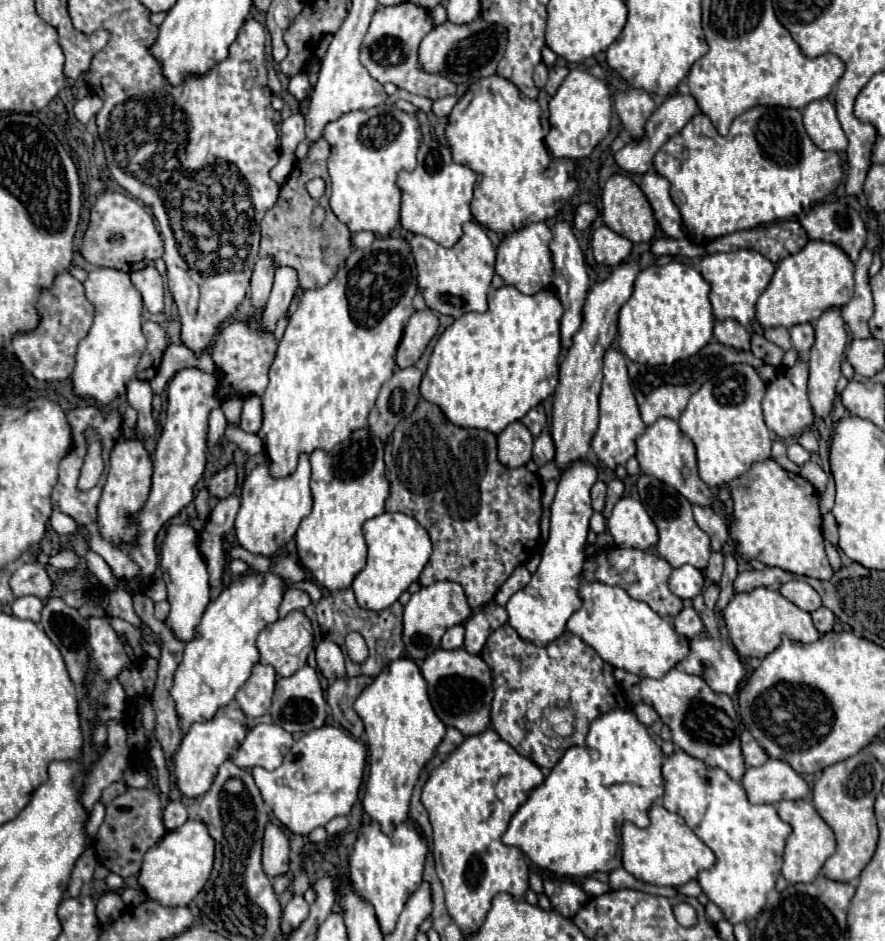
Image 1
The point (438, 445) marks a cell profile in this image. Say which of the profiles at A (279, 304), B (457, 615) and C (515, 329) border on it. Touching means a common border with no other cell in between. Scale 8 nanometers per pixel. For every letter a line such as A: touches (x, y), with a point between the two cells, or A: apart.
A: apart
B: touches (458, 584)
C: touches (453, 422)

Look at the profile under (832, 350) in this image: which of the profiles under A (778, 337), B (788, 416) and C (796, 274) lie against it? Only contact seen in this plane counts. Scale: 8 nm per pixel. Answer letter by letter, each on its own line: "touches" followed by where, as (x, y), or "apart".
A: apart
B: touches (807, 392)
C: touches (823, 312)

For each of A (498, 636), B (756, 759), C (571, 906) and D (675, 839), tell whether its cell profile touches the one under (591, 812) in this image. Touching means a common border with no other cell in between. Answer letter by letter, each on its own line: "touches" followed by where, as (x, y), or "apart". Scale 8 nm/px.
A: touches (586, 735)
B: apart
C: touches (564, 877)
D: touches (636, 826)

